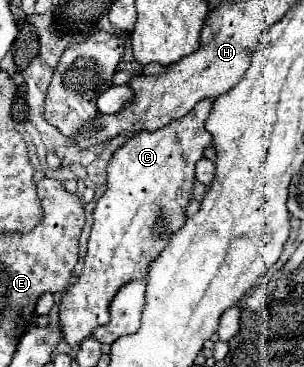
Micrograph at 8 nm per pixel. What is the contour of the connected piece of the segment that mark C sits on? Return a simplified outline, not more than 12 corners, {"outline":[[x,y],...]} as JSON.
{"outline":[[213,100],[113,154],[83,270],[79,346],[185,224]]}

